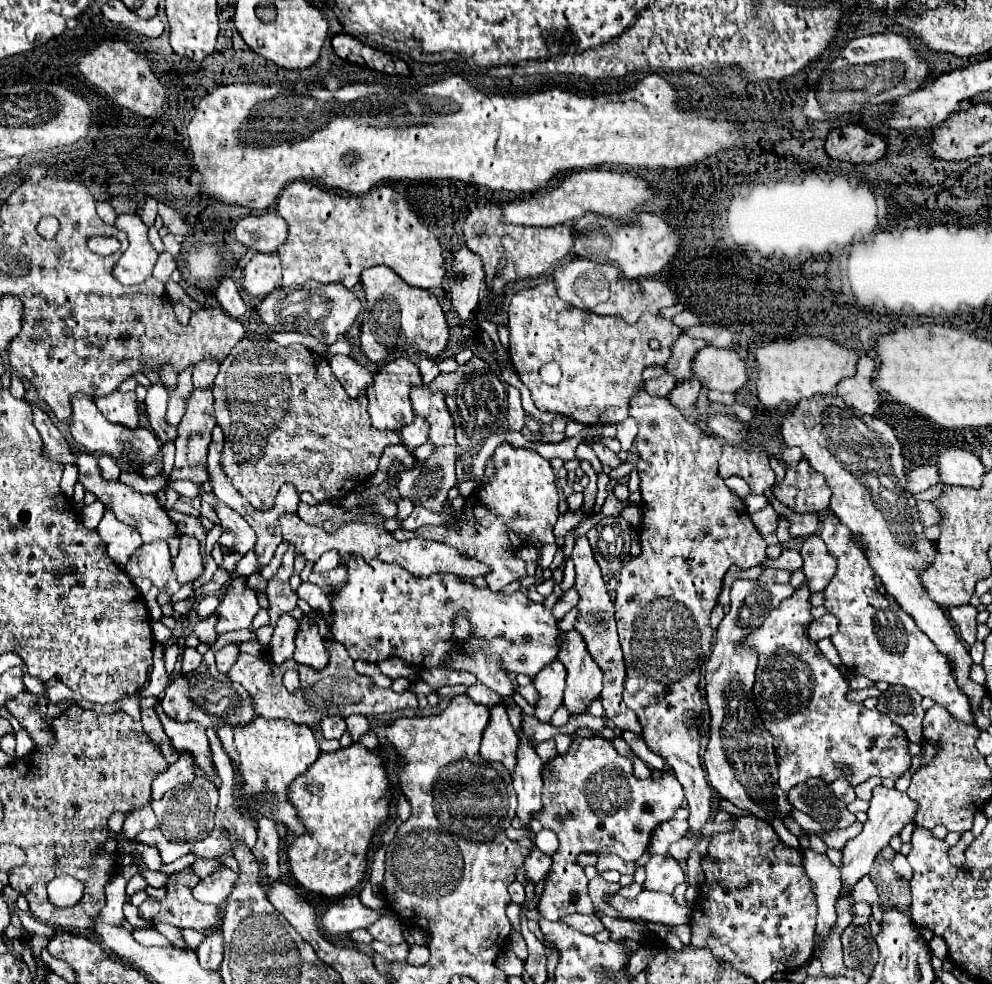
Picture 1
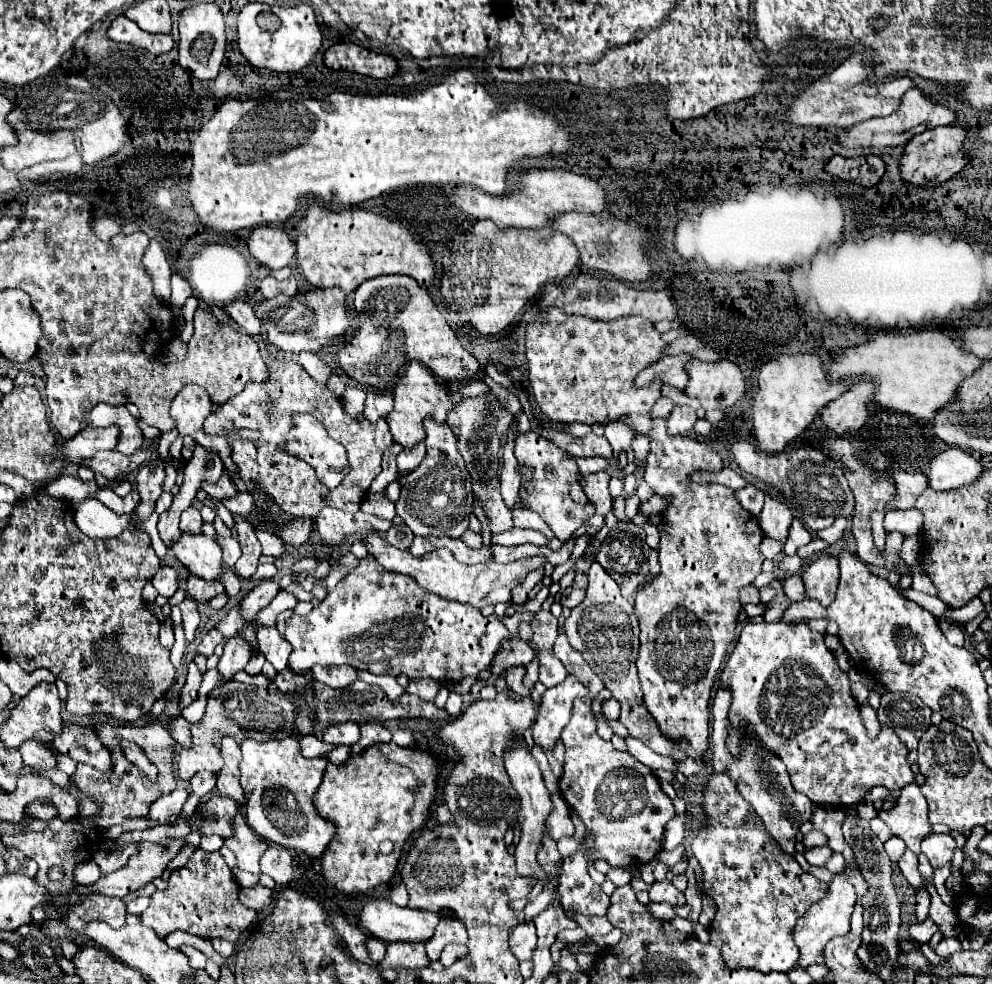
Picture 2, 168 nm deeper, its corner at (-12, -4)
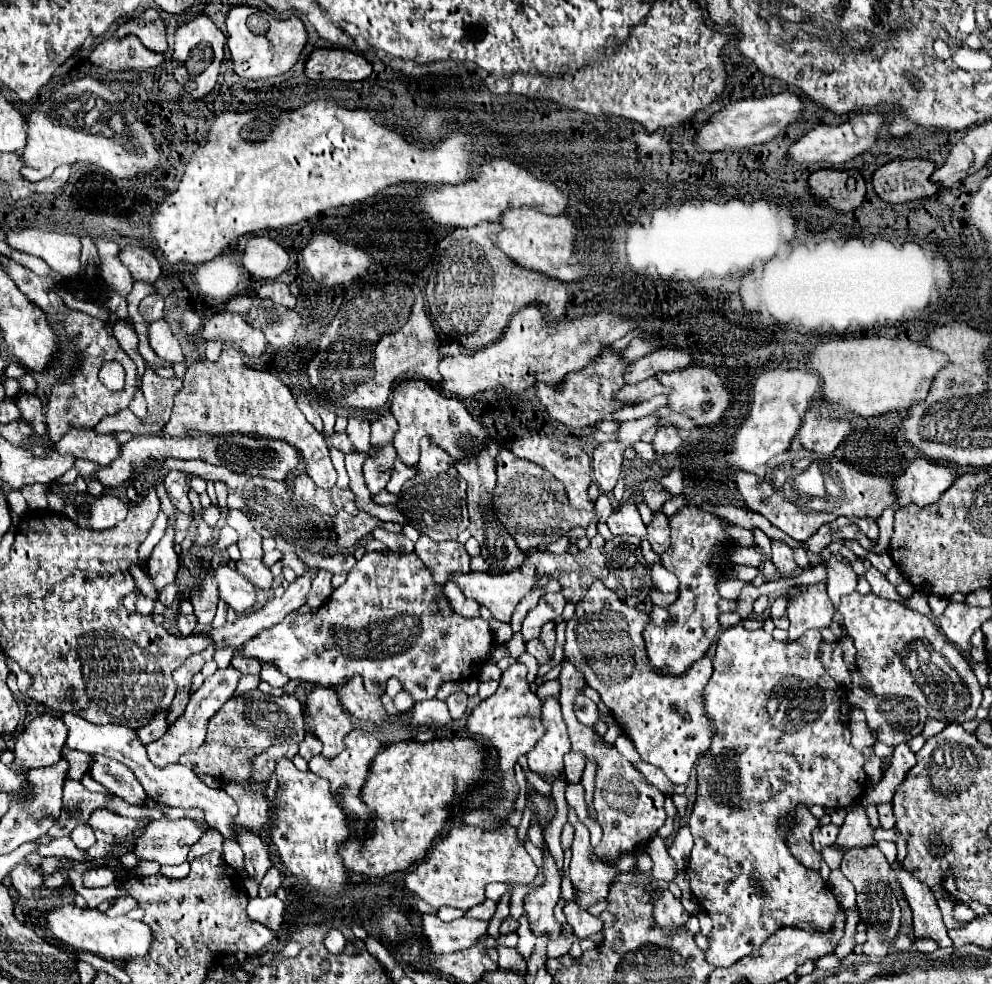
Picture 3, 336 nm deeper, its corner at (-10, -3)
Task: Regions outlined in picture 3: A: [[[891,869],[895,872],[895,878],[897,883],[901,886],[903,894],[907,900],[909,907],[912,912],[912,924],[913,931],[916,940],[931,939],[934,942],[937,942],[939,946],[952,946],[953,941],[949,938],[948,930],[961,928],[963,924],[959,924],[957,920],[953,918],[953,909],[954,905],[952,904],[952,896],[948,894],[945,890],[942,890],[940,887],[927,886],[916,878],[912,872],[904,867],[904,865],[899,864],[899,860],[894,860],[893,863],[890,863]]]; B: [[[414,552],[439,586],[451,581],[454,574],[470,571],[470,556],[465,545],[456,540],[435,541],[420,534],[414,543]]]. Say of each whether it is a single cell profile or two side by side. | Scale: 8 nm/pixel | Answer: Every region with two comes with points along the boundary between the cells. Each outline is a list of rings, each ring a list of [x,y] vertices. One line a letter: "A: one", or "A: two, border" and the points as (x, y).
A: two, border (930, 888), (941, 912), (943, 923), (948, 929)
B: one

